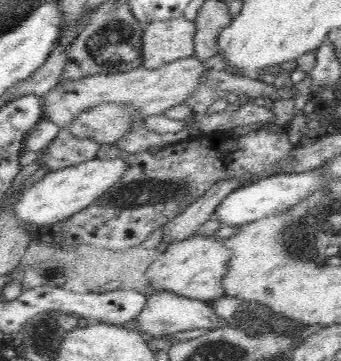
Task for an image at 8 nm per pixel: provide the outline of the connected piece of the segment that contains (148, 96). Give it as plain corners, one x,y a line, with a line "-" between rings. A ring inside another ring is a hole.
196,57
175,60
160,68
148,69
141,66
121,73
106,73
62,81
52,91
41,98
43,119
68,129
74,120
88,110
112,103
120,107
132,107
140,119
152,115
162,115
168,108
185,104
192,93
198,92
198,83
206,68
204,60

